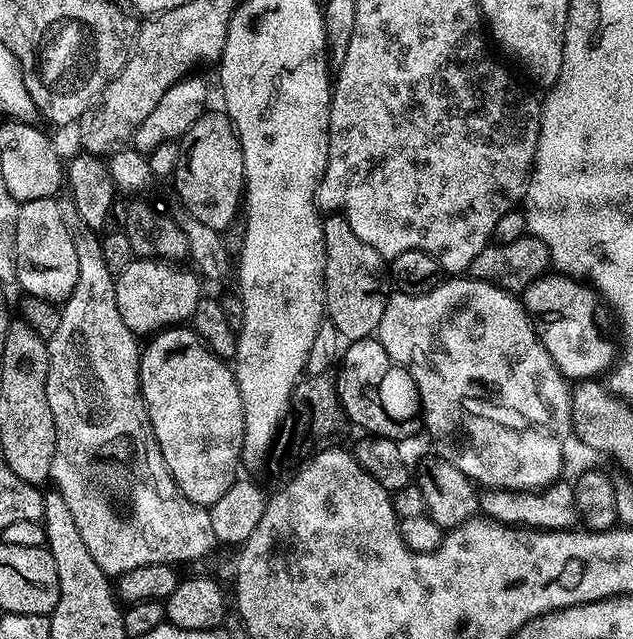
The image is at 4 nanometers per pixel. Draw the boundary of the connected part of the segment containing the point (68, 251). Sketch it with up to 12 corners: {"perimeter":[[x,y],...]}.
{"perimeter":[[55,198],[20,203],[16,283],[53,301],[78,285]]}

